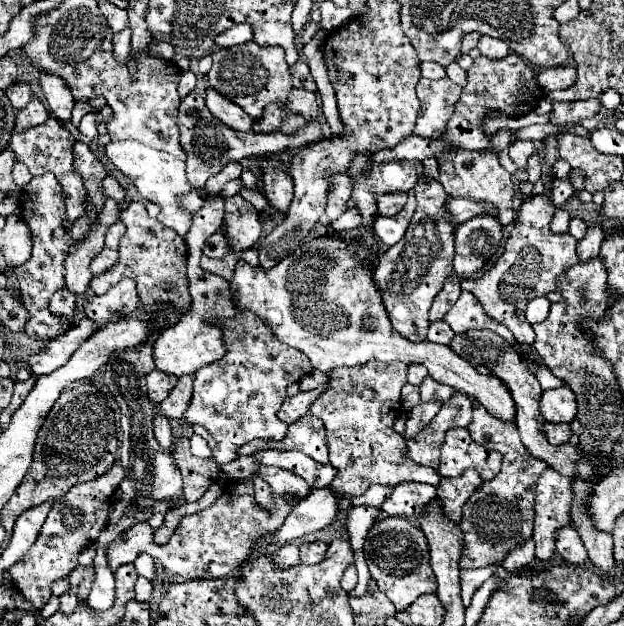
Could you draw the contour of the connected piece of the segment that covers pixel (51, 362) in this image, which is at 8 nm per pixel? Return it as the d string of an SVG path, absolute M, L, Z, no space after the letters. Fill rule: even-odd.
M81 317L79 325L71 327L69 333L53 339L51 343L45 345L45 349L41 349L39 353L29 357L29 365L31 371L35 375L45 375L45 373L53 373L55 369L59 369L61 365L65 365L71 355L79 349L79 345L83 341L87 341L93 333L97 333L101 327L95 325L91 319Z

